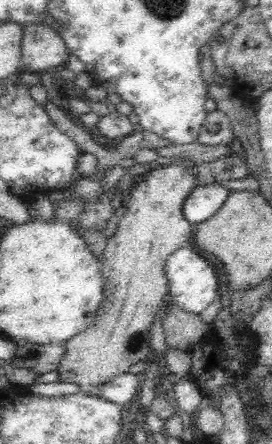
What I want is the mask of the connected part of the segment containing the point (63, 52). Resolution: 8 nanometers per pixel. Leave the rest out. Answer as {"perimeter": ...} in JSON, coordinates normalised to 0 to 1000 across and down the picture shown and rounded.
{"perimeter":[[[169,52],[110,54],[85,68],[85,104],[70,122],[77,144],[70,164],[206,158],[232,137],[250,135],[261,115],[246,110],[228,77]]]}

